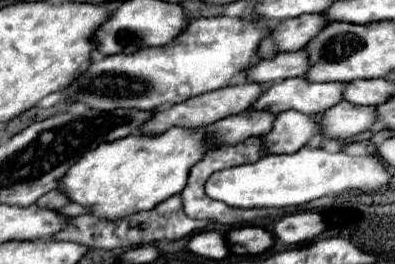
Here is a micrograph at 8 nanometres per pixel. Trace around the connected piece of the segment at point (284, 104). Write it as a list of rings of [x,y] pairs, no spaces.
[[[286,78],[270,84],[262,98],[256,100],[256,110],[284,112],[298,110],[304,114],[318,114],[342,100],[344,82],[310,82],[306,78]]]

